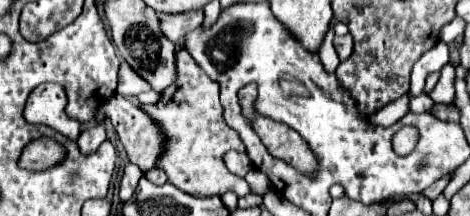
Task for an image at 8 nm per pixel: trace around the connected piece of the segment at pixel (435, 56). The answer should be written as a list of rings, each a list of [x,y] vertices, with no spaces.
[[[445,42],[437,44],[429,54],[425,52],[417,64],[413,66],[413,74],[411,74],[411,88],[407,92],[409,98],[413,96],[419,96],[423,92],[423,86],[425,86],[425,78],[429,72],[439,72],[445,64],[449,62],[449,48]]]

